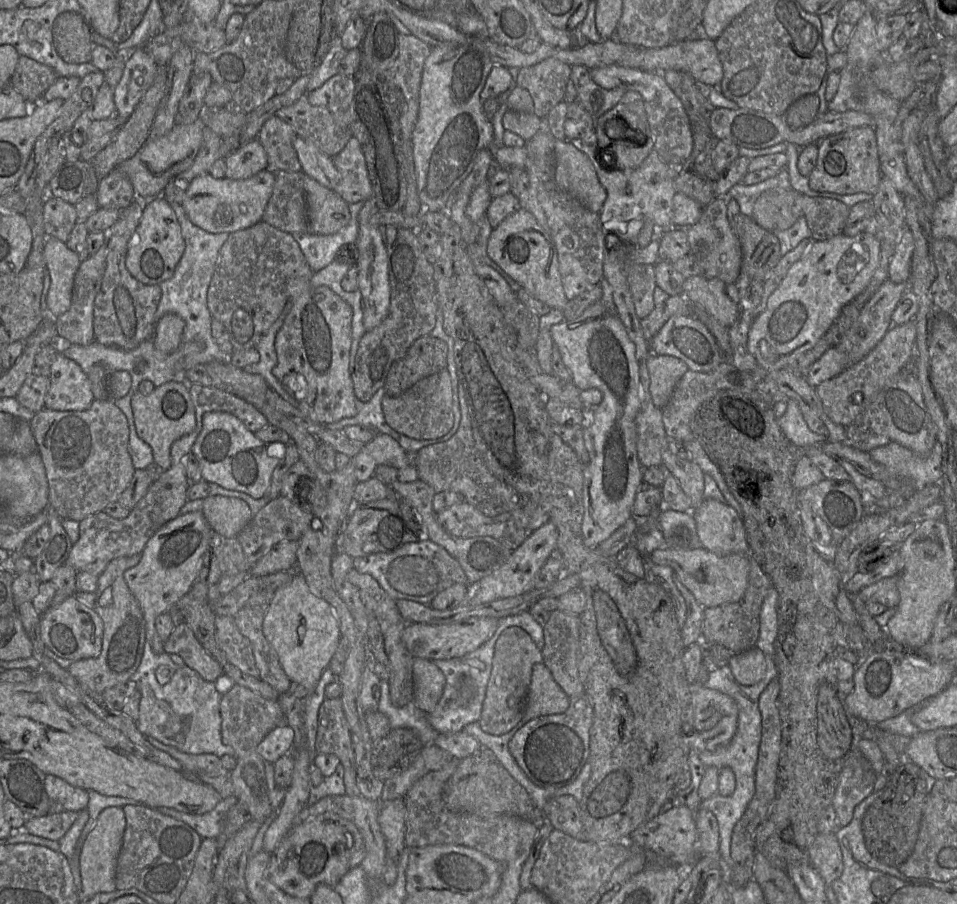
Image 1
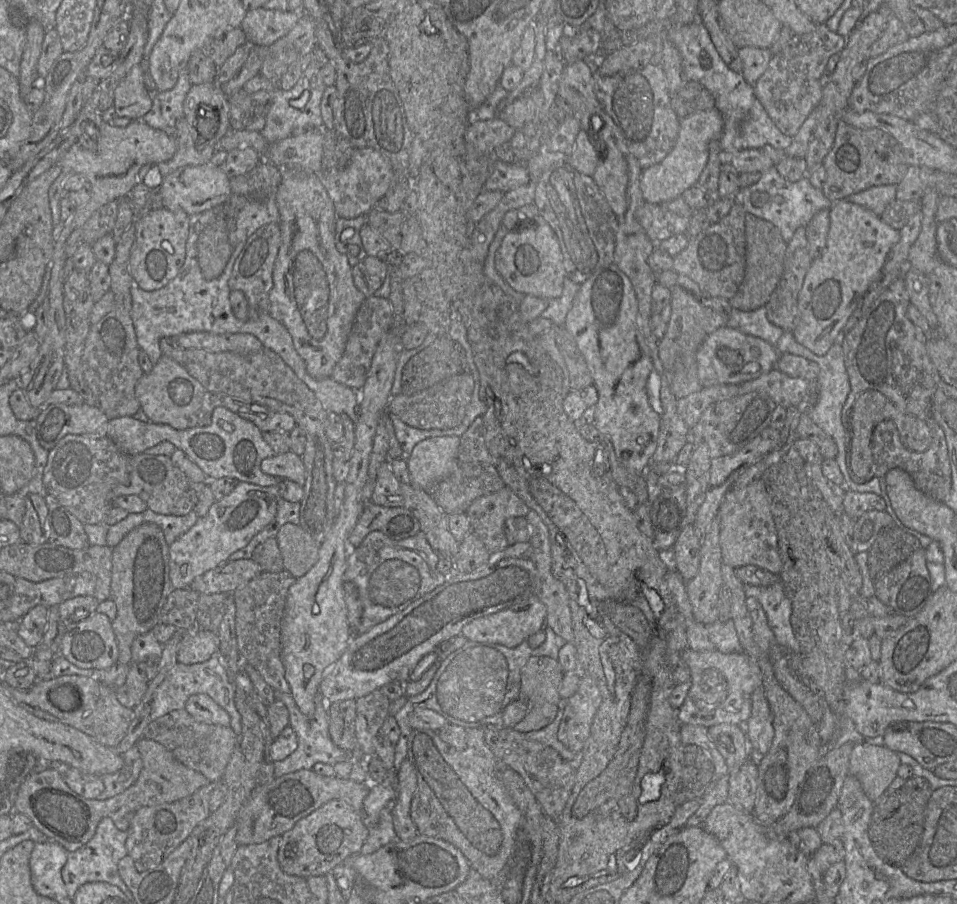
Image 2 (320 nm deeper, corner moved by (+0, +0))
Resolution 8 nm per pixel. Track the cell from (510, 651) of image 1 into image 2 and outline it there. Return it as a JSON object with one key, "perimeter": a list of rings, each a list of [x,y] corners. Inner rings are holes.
{"perimeter":[[[532,655],[521,670],[521,685],[519,699],[525,701],[528,706],[526,716],[517,723],[513,729],[522,733],[539,730],[551,723],[559,709],[559,689],[564,676],[557,659],[543,655]]]}

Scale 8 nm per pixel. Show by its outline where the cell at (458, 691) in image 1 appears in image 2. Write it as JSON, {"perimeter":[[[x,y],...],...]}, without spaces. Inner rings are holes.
{"perimeter":[[[524,640],[515,647],[497,643],[467,641],[462,647],[451,652],[442,661],[431,683],[422,693],[408,697],[395,716],[400,728],[399,739],[395,744],[393,772],[396,773],[407,757],[410,714],[416,708],[434,710],[453,725],[480,728],[487,724],[501,724],[505,707],[519,698],[521,670],[532,656],[529,643]]]}

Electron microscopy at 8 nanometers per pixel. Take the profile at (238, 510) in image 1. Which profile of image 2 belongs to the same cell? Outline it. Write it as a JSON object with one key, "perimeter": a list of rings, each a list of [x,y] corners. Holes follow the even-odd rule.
{"perimeter":[[[162,355],[149,373],[137,381],[135,396],[148,420],[156,424],[165,424],[177,430],[186,430],[198,426],[202,399],[206,390],[193,378],[182,364]]]}

